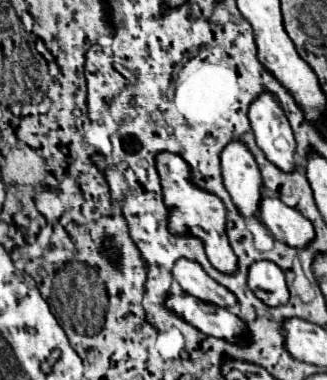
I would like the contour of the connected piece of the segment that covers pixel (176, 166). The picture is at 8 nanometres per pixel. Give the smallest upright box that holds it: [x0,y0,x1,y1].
[155,153,237,273]

